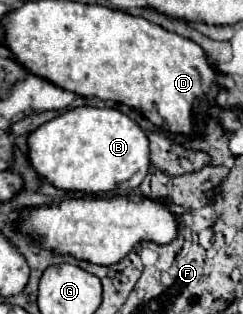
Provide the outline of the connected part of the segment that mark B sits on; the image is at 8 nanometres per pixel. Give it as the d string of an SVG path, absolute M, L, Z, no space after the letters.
M79 106L41 124L27 136L27 158L33 170L65 192L135 190L149 170L149 142L129 116L115 108Z

